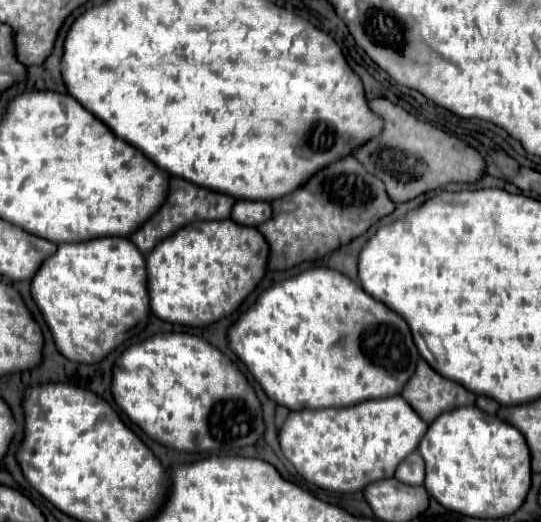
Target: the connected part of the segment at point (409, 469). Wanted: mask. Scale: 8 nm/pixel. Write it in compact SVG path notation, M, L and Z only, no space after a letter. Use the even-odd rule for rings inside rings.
M420 452L410 454L408 458L404 458L404 462L398 466L394 478L398 478L404 484L424 484L424 460L420 456Z

